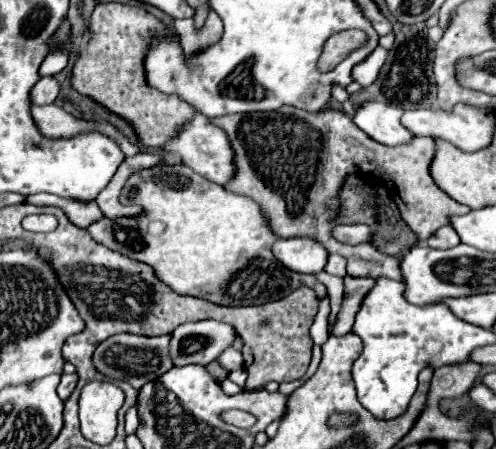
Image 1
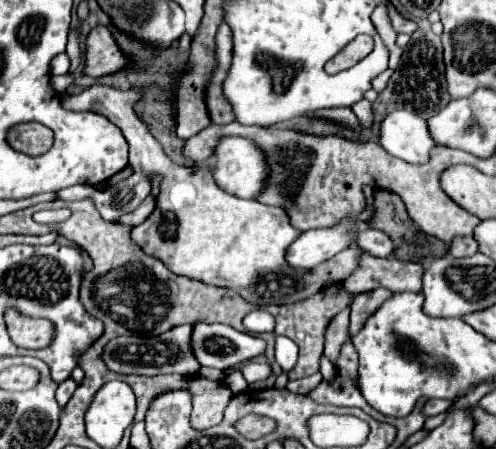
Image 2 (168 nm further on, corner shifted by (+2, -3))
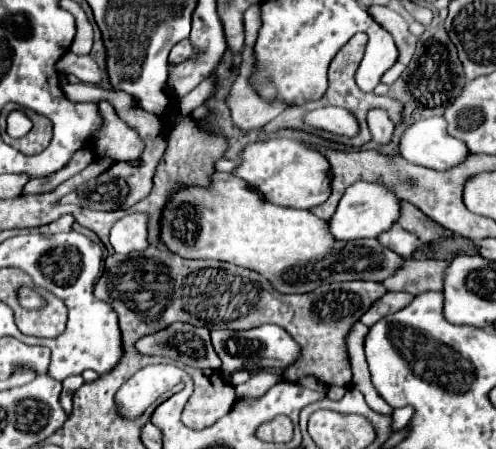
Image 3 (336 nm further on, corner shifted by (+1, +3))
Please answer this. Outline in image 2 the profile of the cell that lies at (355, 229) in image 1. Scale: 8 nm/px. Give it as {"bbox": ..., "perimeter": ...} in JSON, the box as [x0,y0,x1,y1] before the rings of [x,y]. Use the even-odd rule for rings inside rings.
{"bbox":[356,229,394,257],"perimeter":[[[362,229],[358,233],[356,245],[362,251],[366,251],[370,255],[376,255],[376,257],[388,257],[394,251],[394,245],[388,239],[388,235],[382,233],[382,231],[378,231],[378,229]]]}

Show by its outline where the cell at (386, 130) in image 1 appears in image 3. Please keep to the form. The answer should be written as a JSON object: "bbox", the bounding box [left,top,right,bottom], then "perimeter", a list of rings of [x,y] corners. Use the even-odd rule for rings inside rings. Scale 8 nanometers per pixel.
{"bbox":[401,117,471,171],"perimeter":[[[431,117],[403,131],[401,155],[413,165],[447,171],[463,163],[471,153],[461,139],[447,133],[447,121],[443,117]]]}

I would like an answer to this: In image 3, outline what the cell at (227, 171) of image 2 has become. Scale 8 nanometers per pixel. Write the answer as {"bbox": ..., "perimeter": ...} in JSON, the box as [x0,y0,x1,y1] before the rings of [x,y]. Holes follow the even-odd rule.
{"bbox":[237,139,331,209],"perimeter":[[[267,139],[251,143],[241,153],[237,167],[239,177],[253,185],[267,201],[293,209],[313,209],[325,203],[331,195],[331,165],[327,157],[313,147],[293,139]]]}

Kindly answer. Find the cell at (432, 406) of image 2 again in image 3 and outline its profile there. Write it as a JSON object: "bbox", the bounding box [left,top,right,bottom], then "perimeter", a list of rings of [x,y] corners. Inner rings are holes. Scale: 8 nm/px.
{"bbox":[392,406,414,432],"perimeter":[[[411,406],[395,409],[392,413],[392,429],[396,432],[404,428],[412,419],[414,409]]]}

